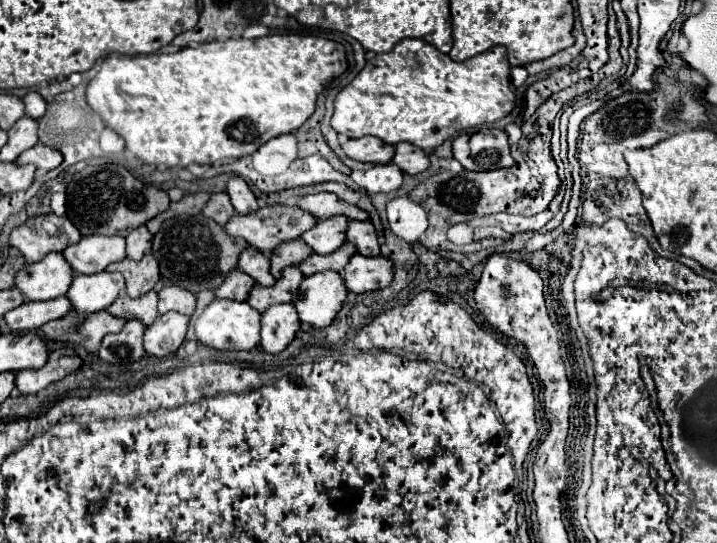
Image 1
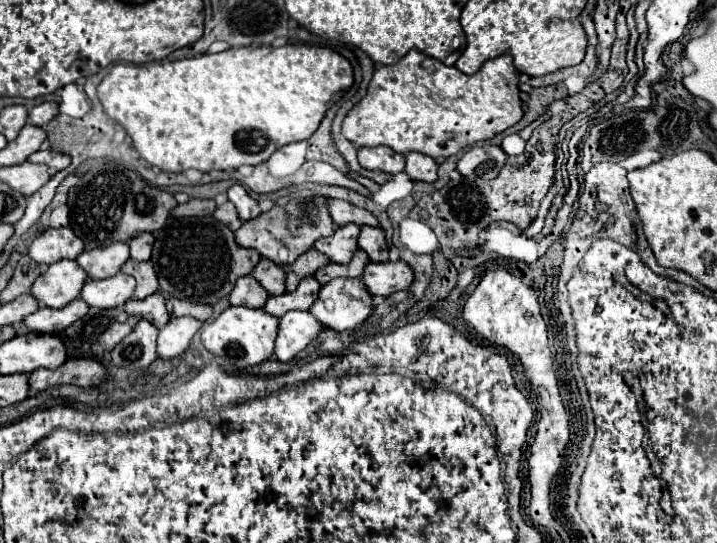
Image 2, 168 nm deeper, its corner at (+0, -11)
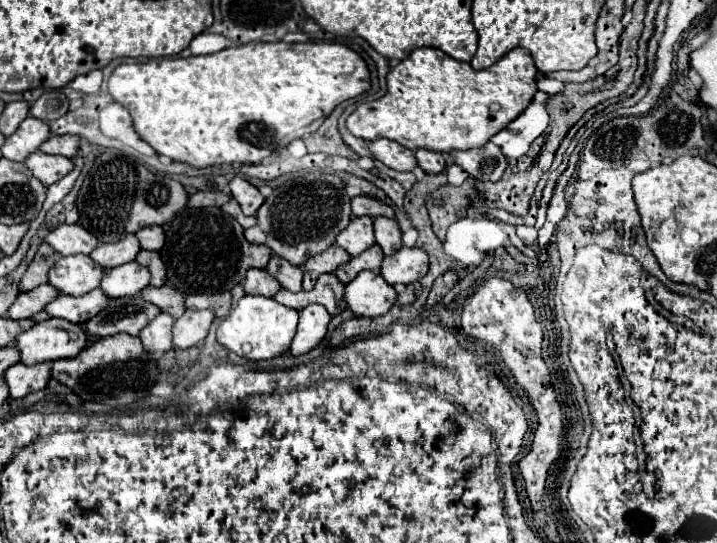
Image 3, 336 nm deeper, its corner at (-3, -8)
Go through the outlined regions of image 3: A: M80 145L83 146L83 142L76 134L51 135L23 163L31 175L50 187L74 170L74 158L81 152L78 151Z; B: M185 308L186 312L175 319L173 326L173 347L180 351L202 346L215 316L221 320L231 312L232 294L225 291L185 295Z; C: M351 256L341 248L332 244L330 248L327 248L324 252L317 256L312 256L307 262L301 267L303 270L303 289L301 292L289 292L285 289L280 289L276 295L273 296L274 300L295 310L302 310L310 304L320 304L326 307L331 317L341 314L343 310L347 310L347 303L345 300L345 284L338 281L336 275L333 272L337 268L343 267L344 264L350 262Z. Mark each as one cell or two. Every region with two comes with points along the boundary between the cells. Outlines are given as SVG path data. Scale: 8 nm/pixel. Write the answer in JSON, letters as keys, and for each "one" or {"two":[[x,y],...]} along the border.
{"A":{"two":[[39,150],[46,153],[65,155],[73,159]]},"B":{"two":[[187,309],[205,308],[215,315]]},"C":{"two":[[332,273],[323,273],[315,281],[311,289],[302,289]]}}

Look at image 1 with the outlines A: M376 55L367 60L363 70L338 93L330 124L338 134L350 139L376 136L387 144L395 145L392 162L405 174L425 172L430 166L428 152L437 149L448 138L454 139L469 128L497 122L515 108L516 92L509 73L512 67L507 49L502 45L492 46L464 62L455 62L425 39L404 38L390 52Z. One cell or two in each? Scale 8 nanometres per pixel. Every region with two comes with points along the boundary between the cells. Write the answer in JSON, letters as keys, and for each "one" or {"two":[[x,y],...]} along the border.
{"A":{"two":[[395,145],[401,141],[408,141],[427,152]]}}

